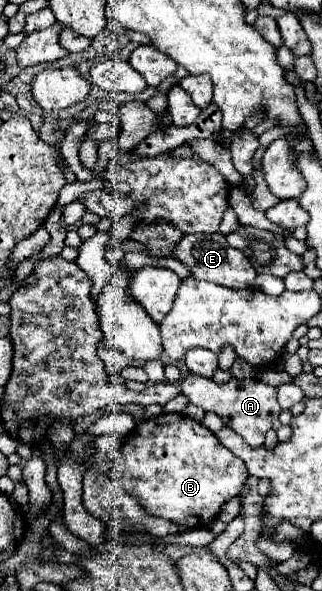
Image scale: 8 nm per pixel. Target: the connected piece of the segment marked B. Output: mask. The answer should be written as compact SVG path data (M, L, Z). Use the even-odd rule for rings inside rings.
M162 413L158 417L150 417L142 421L132 435L124 439L122 451L116 459L114 469L110 471L110 477L122 487L150 513L174 523L180 523L184 527L206 527L210 521L216 519L220 507L230 499L236 497L242 489L242 485L248 479L248 469L232 455L218 439L216 435L206 429L202 423L174 413Z

